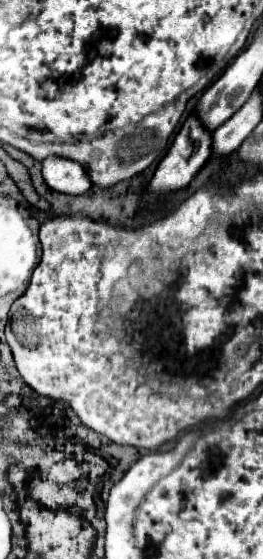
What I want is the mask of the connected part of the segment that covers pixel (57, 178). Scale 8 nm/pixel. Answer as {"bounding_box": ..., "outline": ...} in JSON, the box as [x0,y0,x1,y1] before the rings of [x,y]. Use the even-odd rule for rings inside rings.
{"bounding_box":[42,157,92,195],"outline":[[[60,157],[42,161],[42,177],[50,189],[68,195],[82,195],[92,189],[92,181],[88,181],[88,173],[84,173],[82,165]]]}

